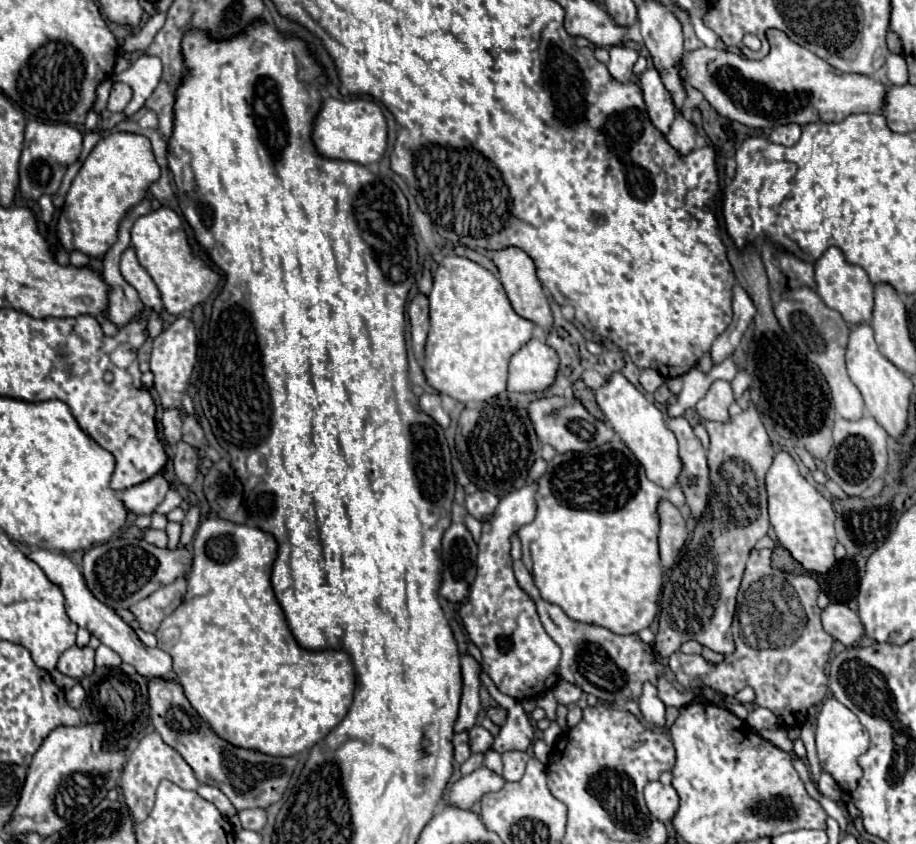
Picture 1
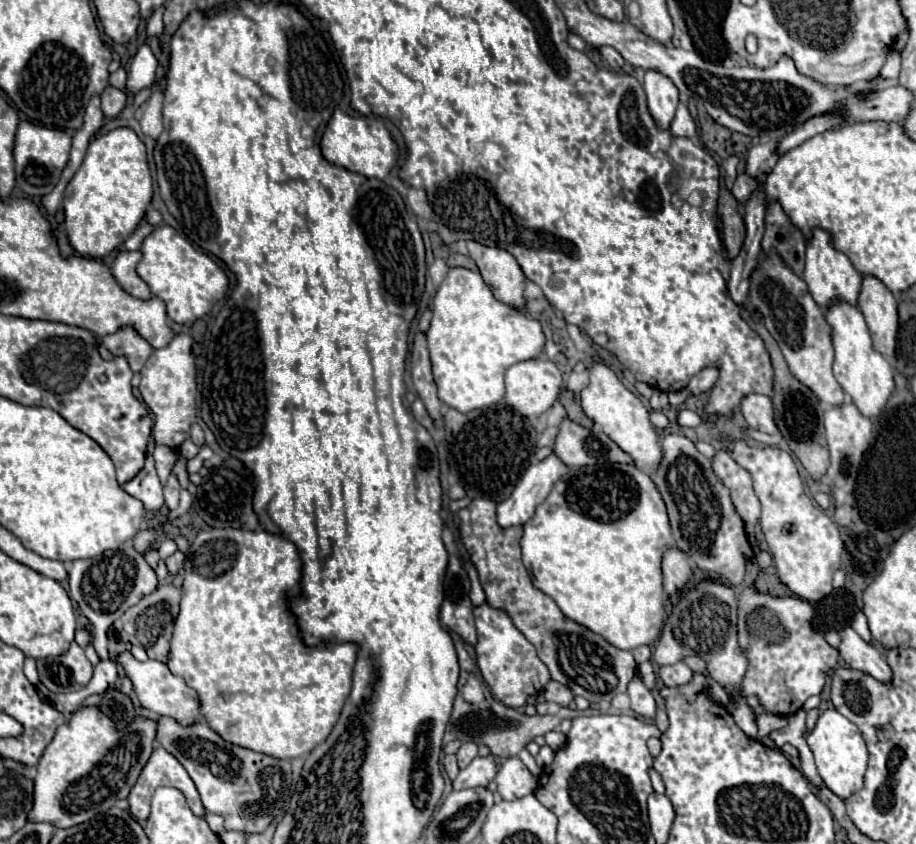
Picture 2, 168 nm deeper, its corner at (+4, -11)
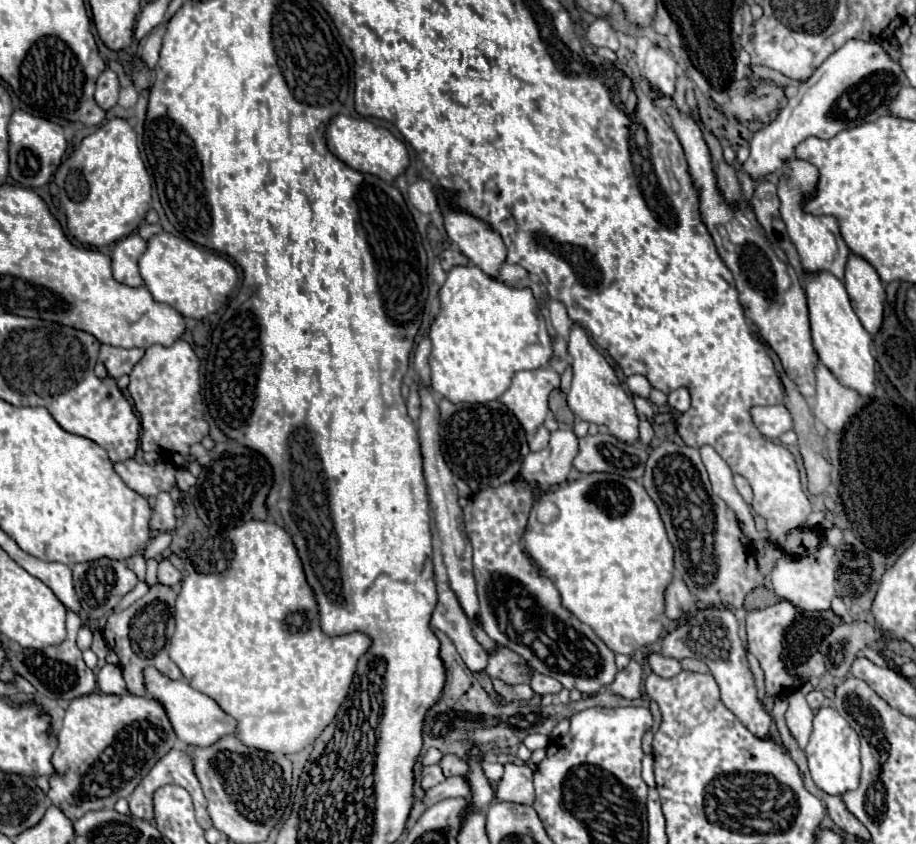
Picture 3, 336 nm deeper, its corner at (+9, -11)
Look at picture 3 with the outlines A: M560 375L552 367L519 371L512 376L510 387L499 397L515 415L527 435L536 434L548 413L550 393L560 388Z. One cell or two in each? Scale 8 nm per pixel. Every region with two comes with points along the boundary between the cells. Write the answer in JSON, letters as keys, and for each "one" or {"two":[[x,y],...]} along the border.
{"A":"one"}

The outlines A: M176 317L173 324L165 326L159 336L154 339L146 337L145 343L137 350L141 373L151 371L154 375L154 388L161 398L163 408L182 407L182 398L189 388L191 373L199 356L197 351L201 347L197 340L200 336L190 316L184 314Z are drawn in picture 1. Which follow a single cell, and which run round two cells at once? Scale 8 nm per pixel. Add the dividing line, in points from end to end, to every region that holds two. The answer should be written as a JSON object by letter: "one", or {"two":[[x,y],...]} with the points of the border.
{"A":{"two":[[152,339],[149,354],[150,370]]}}

